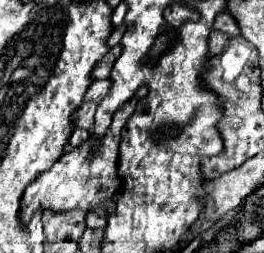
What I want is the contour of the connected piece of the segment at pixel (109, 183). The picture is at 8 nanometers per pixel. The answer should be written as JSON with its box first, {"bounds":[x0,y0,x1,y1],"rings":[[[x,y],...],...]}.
{"bounds":[21,97,137,225],"rings":[[[137,97],[131,99],[129,103],[125,103],[115,115],[113,115],[113,123],[111,127],[107,129],[105,137],[99,141],[99,153],[93,155],[91,159],[91,153],[93,153],[93,139],[85,141],[81,147],[65,153],[49,171],[41,173],[35,183],[29,185],[29,189],[25,191],[23,199],[21,199],[21,223],[23,225],[29,225],[29,219],[31,215],[37,211],[37,209],[43,209],[43,211],[55,211],[55,213],[63,213],[63,211],[71,211],[71,209],[97,209],[105,199],[113,197],[115,189],[119,189],[119,177],[115,173],[115,165],[117,165],[117,157],[119,157],[119,135],[121,135],[121,129],[125,127],[127,119],[133,115],[135,111],[135,105],[137,105]]]}

